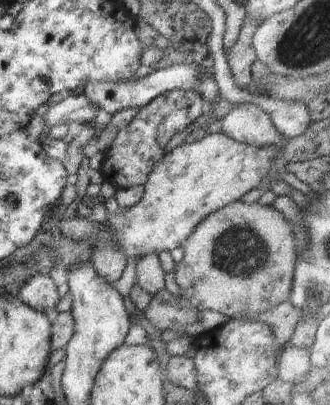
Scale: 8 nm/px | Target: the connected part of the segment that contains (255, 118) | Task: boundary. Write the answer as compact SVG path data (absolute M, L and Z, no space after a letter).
M253 103L233 107L222 117L222 134L253 147L282 147L286 139L272 125L270 115Z

